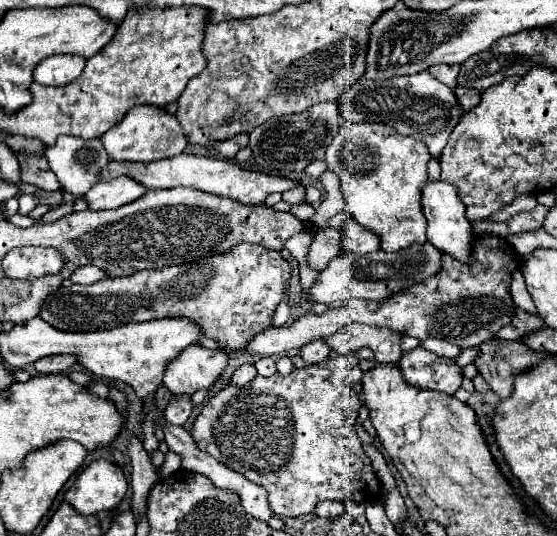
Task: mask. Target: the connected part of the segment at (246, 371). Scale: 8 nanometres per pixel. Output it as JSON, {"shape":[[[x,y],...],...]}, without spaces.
{"shape":[[[246,363],[246,365],[242,365],[242,367],[238,367],[238,369],[234,371],[234,375],[232,375],[232,379],[230,379],[230,385],[246,387],[246,385],[250,385],[250,381],[252,381],[256,375],[258,375],[258,373],[256,373],[254,365]]]}

